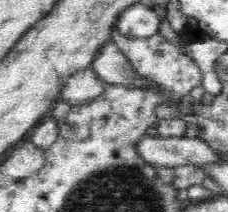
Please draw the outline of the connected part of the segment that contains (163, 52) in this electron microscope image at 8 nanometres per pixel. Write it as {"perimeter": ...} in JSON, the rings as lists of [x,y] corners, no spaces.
{"perimeter":[[[114,32],[112,40],[116,49],[119,49],[127,57],[130,64],[141,76],[147,76],[149,82],[157,82],[159,85],[171,89],[175,95],[189,94],[202,81],[203,74],[200,72],[199,67],[195,65],[194,60],[189,58],[187,54],[181,53],[161,34],[141,39]]]}

